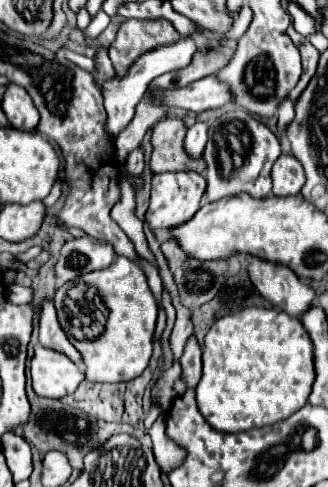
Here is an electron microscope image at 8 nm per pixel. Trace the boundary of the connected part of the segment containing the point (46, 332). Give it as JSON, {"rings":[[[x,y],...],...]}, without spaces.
{"rings":[[[47,300],[41,306],[41,320],[39,320],[39,342],[45,348],[51,350],[59,350],[63,354],[67,354],[75,364],[81,364],[81,354],[75,350],[75,346],[67,340],[65,332],[61,330],[59,322],[57,322],[57,314],[53,308],[53,302]]]}

